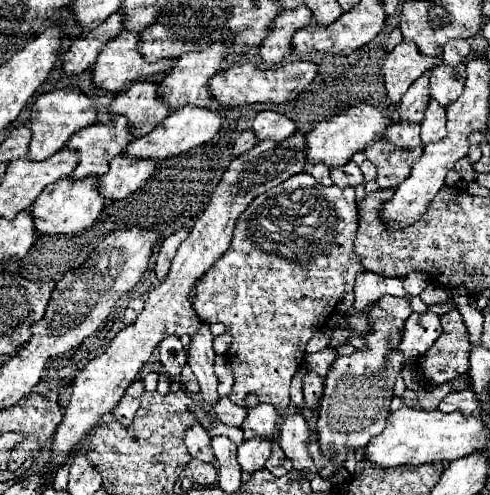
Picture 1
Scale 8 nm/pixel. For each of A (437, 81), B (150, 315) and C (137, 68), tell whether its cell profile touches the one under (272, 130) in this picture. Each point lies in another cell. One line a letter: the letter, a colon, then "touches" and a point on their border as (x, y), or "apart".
A: apart
B: touches (277, 141)
C: apart

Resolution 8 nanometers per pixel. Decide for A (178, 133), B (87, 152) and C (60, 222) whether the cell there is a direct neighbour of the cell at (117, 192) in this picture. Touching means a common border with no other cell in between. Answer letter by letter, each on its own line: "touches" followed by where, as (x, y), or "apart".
A: touches (140, 158)
B: touches (109, 163)
C: touches (99, 191)

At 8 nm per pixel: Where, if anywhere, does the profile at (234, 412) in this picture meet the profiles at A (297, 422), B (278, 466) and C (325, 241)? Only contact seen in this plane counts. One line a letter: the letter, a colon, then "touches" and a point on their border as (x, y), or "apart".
A: apart
B: apart
C: touches (234, 402)

